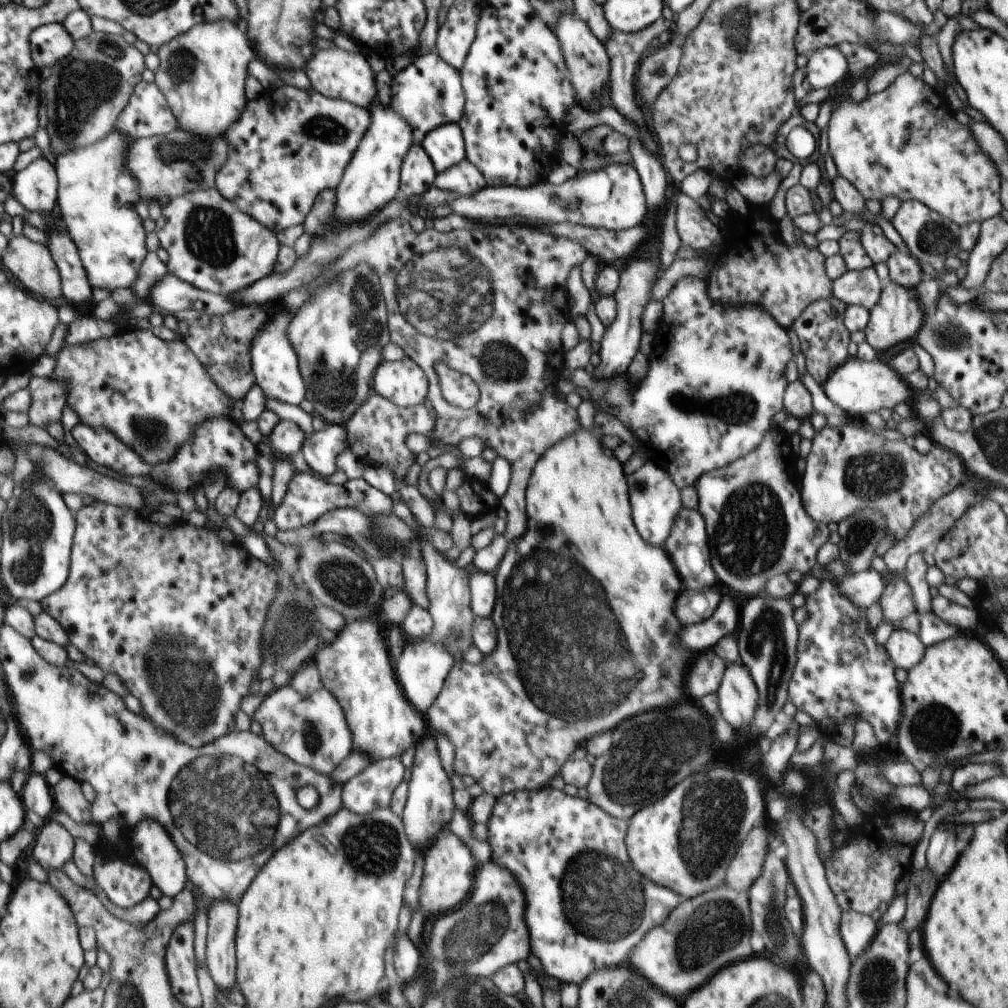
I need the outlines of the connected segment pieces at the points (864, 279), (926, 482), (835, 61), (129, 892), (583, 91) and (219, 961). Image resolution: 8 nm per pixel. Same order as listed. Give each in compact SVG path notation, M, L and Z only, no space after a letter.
M874 266L861 272L844 272L832 281L832 295L846 305L859 305L870 311L880 299L884 281L881 281Z
M850 423L840 427L826 426L820 430L812 440L812 450L805 460L806 468L799 477L798 484L801 484L802 505L815 522L826 525L832 522L838 524L854 515L855 511L874 505L876 511L887 519L886 536L891 535L894 541L906 537L916 519L925 514L937 499L955 490L969 476L961 459L950 450L934 444L928 454L921 455L910 441L889 441L858 426L853 427Z
M823 47L808 56L805 79L813 89L835 88L838 82L850 77L848 62L837 47Z
M98 851L95 852L93 876L108 899L122 909L143 902L153 886L148 872L138 863L129 864L117 856L101 857Z
M562 13L555 21L553 32L561 43L562 55L565 56L568 66L569 82L574 88L576 102L582 106L581 103L585 104L592 96L602 100L601 90L606 83L609 84L611 68L603 44L594 36L590 28L572 13Z
M229 899L214 901L208 908L206 967L214 983L222 989L236 987L236 935L239 904Z

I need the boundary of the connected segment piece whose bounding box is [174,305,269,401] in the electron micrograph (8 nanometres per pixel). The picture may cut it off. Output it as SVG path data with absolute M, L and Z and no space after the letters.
M240 305L222 315L189 309L174 314L174 317L178 321L180 338L192 347L193 354L204 364L221 390L234 401L244 400L247 392L256 384L251 370L251 341L267 322L268 314L257 305Z

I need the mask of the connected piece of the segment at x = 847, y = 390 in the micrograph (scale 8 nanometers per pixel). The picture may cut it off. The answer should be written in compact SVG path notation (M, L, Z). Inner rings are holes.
M849 357L844 364L831 372L821 388L823 394L826 394L826 397L849 418L862 418L870 412L878 413L882 408L893 409L899 402L909 404L913 396L913 391L906 384L905 378L879 359L860 361L855 357Z

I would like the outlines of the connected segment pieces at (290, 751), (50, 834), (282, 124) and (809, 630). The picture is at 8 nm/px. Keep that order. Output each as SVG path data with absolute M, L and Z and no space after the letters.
M290 684L274 688L273 692L262 700L260 708L256 710L254 719L260 723L264 739L278 753L286 756L295 764L313 769L315 772L330 775L345 760L353 750L353 737L347 724L345 711L338 700L324 687L320 687L313 694L304 696L293 690Z
M54 817L48 818L44 826L35 832L36 844L32 857L48 872L62 869L72 859L75 838Z
M278 86L278 88L271 88L263 90L258 98L246 102L246 110L243 110L241 117L237 122L234 122L228 130L226 130L226 136L230 136L230 156L226 166L217 174L215 189L219 191L219 194L224 196L229 202L232 202L238 210L252 216L261 223L262 226L268 228L268 230L274 233L279 233L291 226L302 225L308 211L312 209L316 198L327 189L336 189L341 182L344 175L345 167L350 163L362 136L367 132L370 125L370 116L367 112L367 108L361 108L360 106L351 104L350 102L341 99L332 99L318 92L312 90L300 90L300 88L294 88L294 86Z
M820 579L820 588L814 594L806 595L804 606L808 618L797 625L797 660L787 687L787 701L792 703L797 711L810 716L817 725L827 716L834 720L835 726L851 717L866 721L872 727L881 748L885 747L892 740L892 736L897 734L900 724L901 688L896 681L895 666L887 651L876 643L875 630L867 620L867 610L855 606L830 579Z

